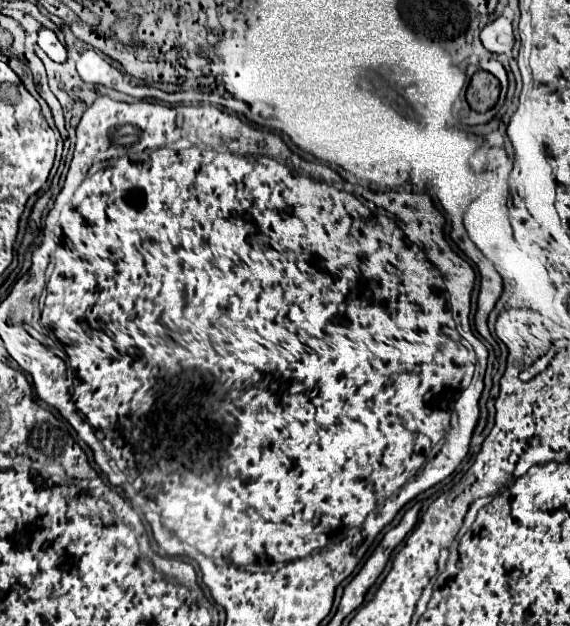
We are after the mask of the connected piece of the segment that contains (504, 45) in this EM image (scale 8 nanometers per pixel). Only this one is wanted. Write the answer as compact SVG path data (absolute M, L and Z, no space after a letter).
M498 17L496 21L488 23L482 29L482 45L492 53L512 53L514 35L512 35L512 23L506 17Z

